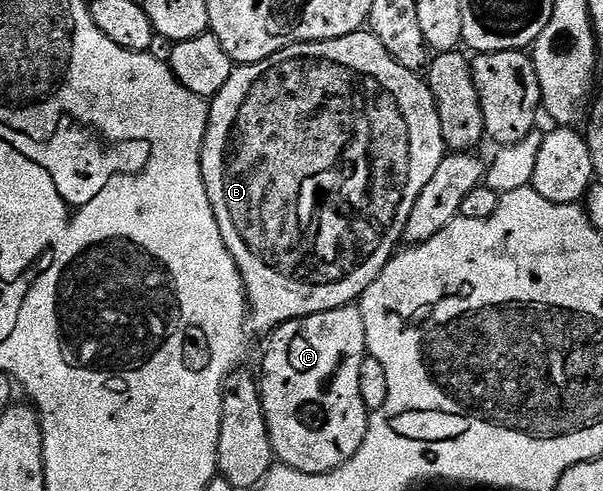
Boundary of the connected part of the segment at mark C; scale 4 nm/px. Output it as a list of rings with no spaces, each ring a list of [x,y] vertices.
[[[355,304],[343,305],[330,311],[315,313],[309,317],[299,317],[293,321],[288,321],[285,325],[280,325],[271,334],[272,342],[268,345],[268,350],[264,353],[264,366],[258,369],[258,380],[260,382],[260,401],[264,405],[266,415],[266,427],[270,435],[272,452],[275,460],[281,466],[288,466],[294,471],[302,473],[328,473],[336,468],[342,467],[347,461],[356,454],[358,447],[362,447],[362,439],[366,439],[368,430],[368,419],[370,410],[366,403],[362,403],[362,391],[358,387],[358,371],[362,371],[362,363],[368,351],[366,343],[366,323],[362,319],[359,308]]]

